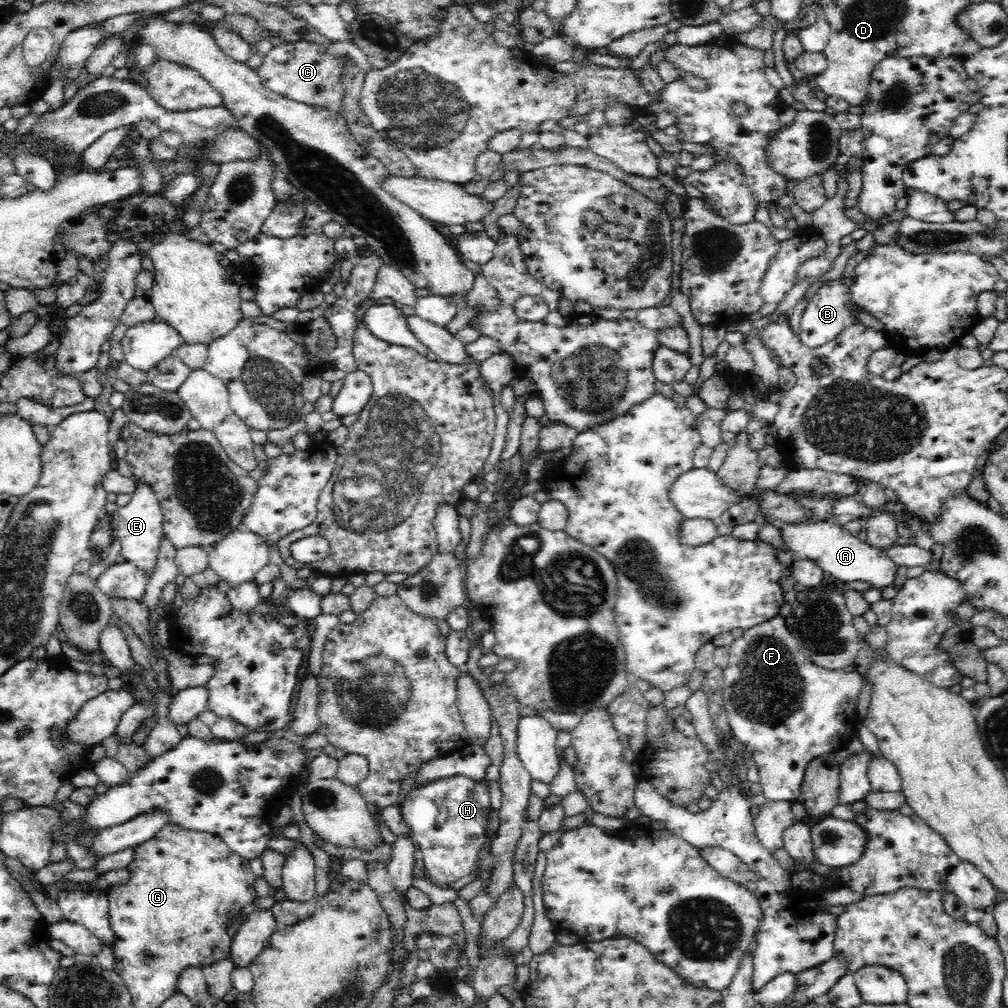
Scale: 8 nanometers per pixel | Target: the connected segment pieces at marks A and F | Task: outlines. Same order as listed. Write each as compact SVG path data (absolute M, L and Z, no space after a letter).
M773 522L780 528L782 539L786 548L792 550L794 560L812 560L826 572L830 572L834 578L839 578L844 583L862 580L873 586L873 592L878 592L889 584L893 584L896 570L899 567L890 557L884 554L881 548L874 548L866 541L861 541L844 526L820 522Z
M780 615L745 630L729 646L728 666L723 668L723 709L734 739L750 751L758 768L763 795L768 800L796 802L805 770L822 754L832 754L849 746L857 736L861 720L857 713L860 692L865 688L858 671L830 670L814 664L803 652L796 637L788 631Z

